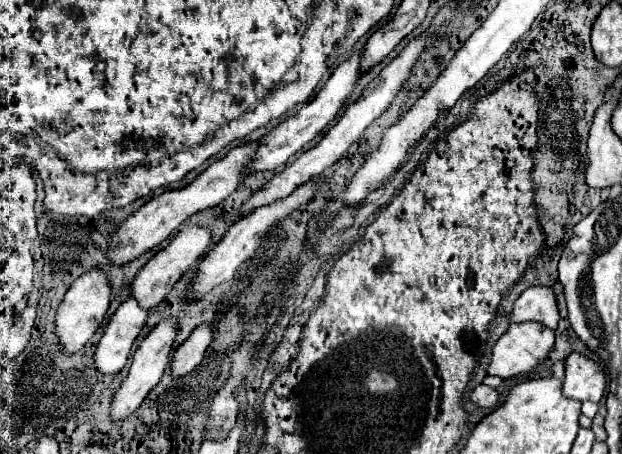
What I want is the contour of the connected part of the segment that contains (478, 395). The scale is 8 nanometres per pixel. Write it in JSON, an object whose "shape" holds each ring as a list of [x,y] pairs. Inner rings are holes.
{"shape":[[[479,384],[473,392],[471,392],[471,400],[479,406],[485,406],[485,408],[495,408],[497,402],[499,402],[499,392],[495,388],[489,388],[485,384]]]}

